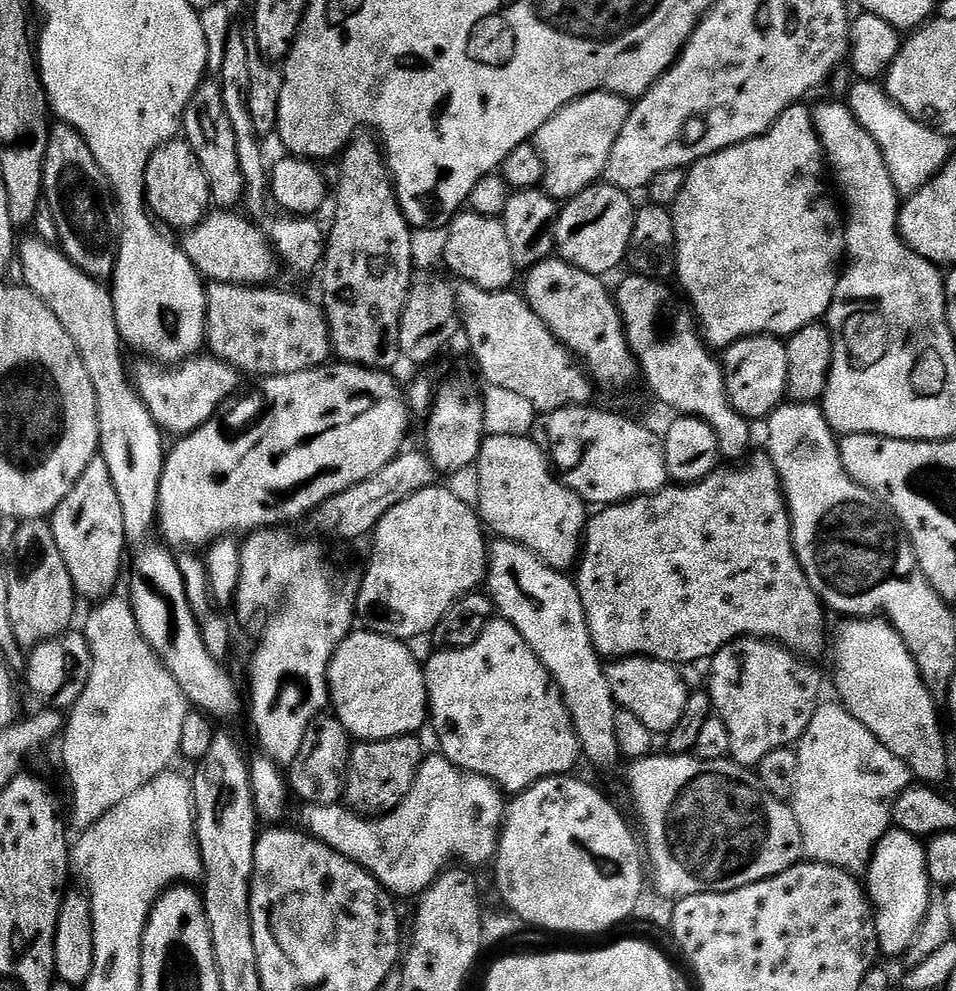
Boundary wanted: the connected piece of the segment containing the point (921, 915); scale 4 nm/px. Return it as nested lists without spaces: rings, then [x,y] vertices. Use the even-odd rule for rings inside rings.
[[[889,830],[878,842],[874,850],[872,860],[866,869],[866,891],[869,900],[872,901],[876,914],[876,941],[880,947],[879,955],[884,956],[905,956],[912,951],[916,942],[916,936],[920,927],[924,925],[924,919],[928,917],[928,908],[934,903],[934,885],[928,878],[928,867],[926,866],[925,845],[917,837],[911,836],[908,832]]]

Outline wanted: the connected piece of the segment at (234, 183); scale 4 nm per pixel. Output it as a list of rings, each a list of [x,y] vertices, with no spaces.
[[[205,79],[192,95],[188,109],[184,111],[182,136],[194,150],[198,162],[202,162],[202,170],[206,170],[213,205],[220,210],[239,209],[244,203],[242,166],[238,166],[234,126],[230,126],[230,114],[226,114],[226,102],[222,102],[222,90],[215,79]]]

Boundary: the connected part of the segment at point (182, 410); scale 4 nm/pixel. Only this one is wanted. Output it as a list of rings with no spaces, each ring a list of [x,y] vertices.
[[[201,354],[184,361],[179,366],[164,367],[155,362],[143,362],[134,368],[134,387],[150,410],[156,425],[173,437],[183,438],[189,432],[201,428],[215,416],[220,405],[237,395],[241,373],[225,360],[217,360],[211,354]]]

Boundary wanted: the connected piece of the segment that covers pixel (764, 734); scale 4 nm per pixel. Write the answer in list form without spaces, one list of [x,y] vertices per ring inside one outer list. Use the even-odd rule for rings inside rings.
[[[755,638],[730,642],[711,657],[706,690],[712,696],[715,715],[720,716],[722,722],[726,722],[726,730],[730,730],[730,757],[735,763],[755,769],[766,754],[774,754],[779,748],[791,748],[804,737],[806,726],[810,726],[810,718],[814,718],[816,706],[822,700],[820,672],[812,664],[815,663],[797,656],[782,644]]]

